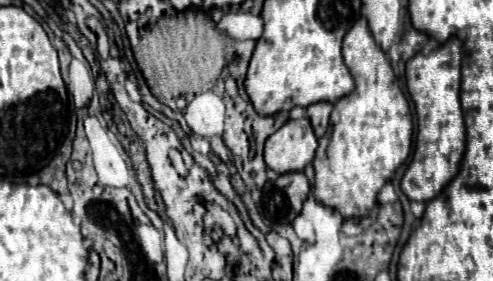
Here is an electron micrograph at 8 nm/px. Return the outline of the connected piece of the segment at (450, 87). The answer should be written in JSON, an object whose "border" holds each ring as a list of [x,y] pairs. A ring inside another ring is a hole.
{"border":[[[448,39],[440,47],[432,49],[428,55],[418,53],[406,63],[408,93],[416,105],[418,117],[414,155],[400,181],[400,189],[410,201],[426,203],[434,199],[460,167],[466,139],[460,107],[460,61],[462,43],[458,39]]]}

